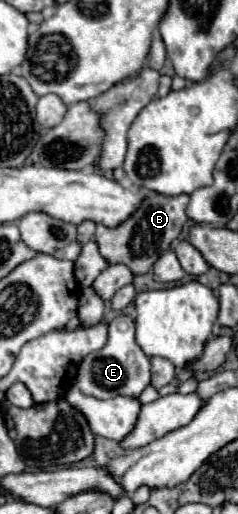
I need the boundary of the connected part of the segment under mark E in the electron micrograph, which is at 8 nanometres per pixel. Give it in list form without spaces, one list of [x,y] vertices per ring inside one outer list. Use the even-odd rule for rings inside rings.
[[[118,315],[108,325],[108,341],[102,349],[92,351],[82,359],[76,373],[76,387],[84,395],[92,395],[96,399],[112,399],[118,395],[138,397],[144,387],[150,383],[150,359],[134,341],[134,321],[126,315]]]

